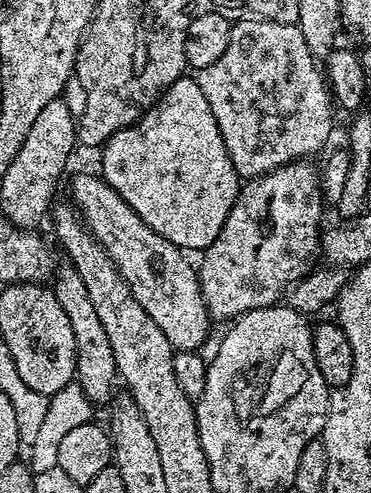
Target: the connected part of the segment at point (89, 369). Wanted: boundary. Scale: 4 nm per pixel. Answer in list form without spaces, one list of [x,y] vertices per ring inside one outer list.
[[[71,264],[57,265],[54,270],[54,289],[58,304],[62,304],[62,312],[66,312],[66,320],[70,320],[70,328],[74,331],[75,377],[93,404],[111,403],[117,389],[115,386],[118,386],[114,351],[110,348],[110,336],[106,336],[106,328],[102,328],[102,319],[98,317],[98,312],[86,293],[86,283]]]

